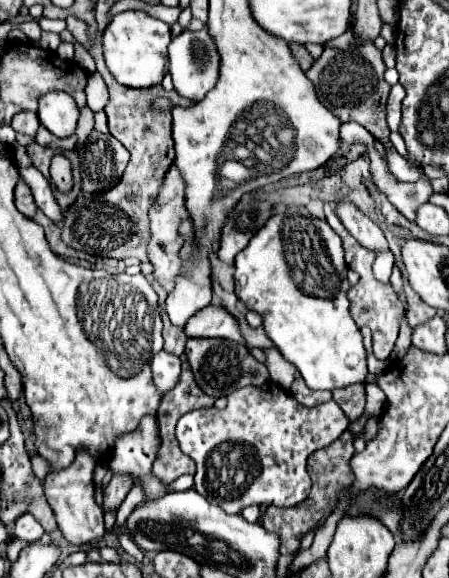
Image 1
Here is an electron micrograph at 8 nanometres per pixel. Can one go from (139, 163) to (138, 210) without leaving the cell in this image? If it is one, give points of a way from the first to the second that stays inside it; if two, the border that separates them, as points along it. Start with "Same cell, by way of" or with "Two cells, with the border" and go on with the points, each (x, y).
Same cell, by way of (144, 189)

